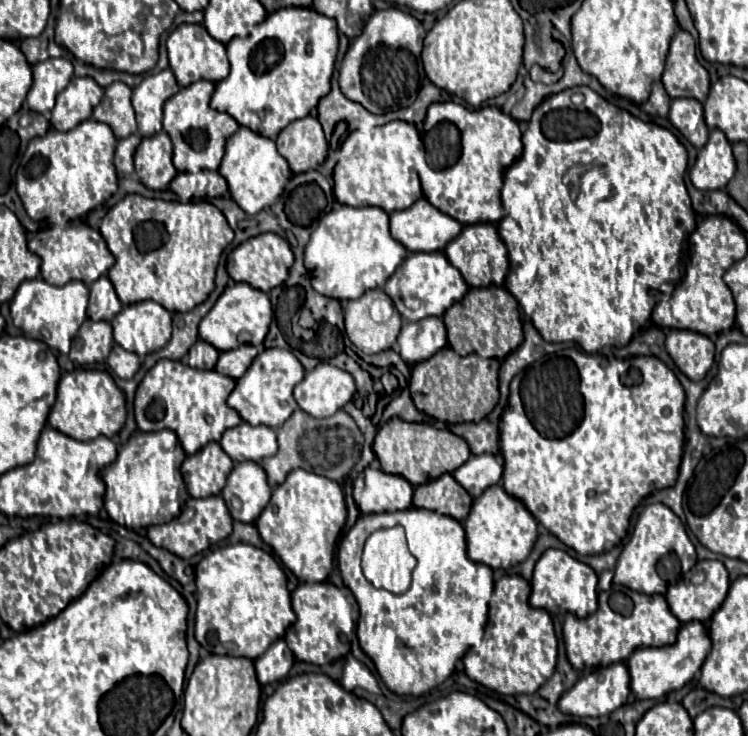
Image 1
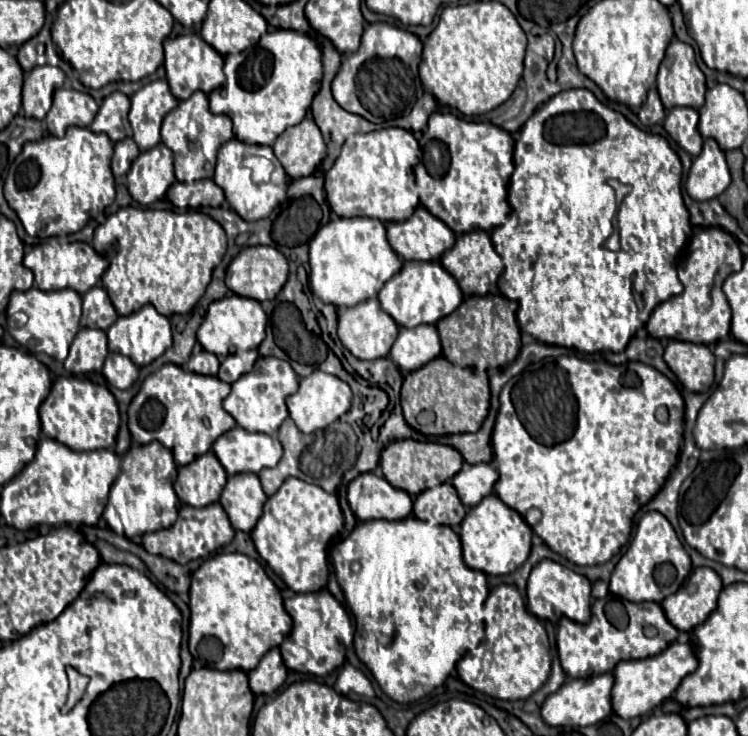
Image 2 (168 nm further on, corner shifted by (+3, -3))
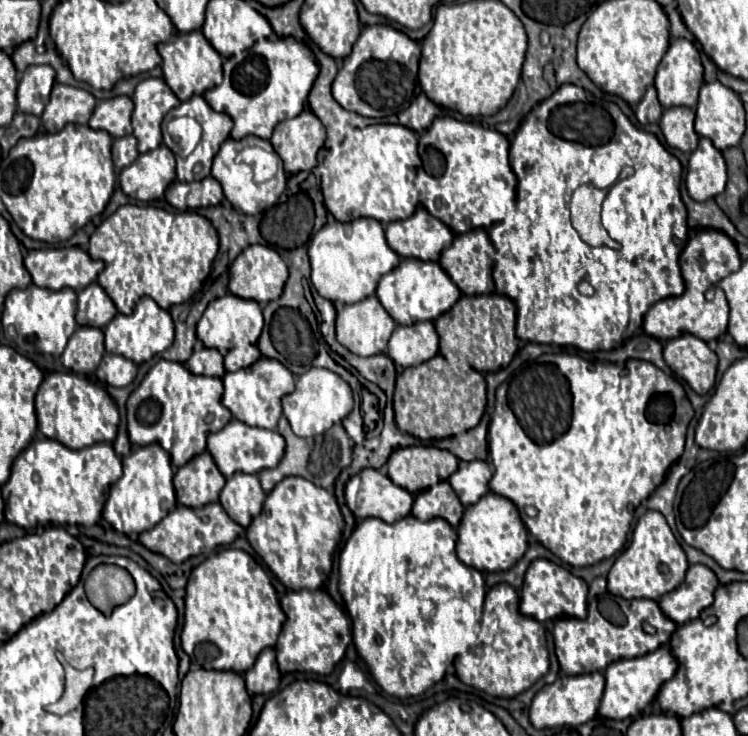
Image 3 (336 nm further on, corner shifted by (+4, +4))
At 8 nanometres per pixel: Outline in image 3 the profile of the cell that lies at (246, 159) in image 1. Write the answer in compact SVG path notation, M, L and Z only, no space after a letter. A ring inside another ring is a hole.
M246 136L246 138L242 138L242 140L232 140L232 138L228 138L228 140L220 146L218 154L214 156L212 176L222 184L222 190L224 190L226 200L228 200L236 210L240 210L240 212L244 212L244 214L260 214L260 212L264 212L266 208L272 208L272 206L278 202L280 194L282 194L284 188L286 188L286 174L276 174L272 180L268 180L268 184L256 184L256 182L252 180L252 172L248 170L248 166L246 166L246 164L236 164L236 154L238 154L242 148L246 148L246 146L258 146L258 148L264 148L264 150L272 152L272 144L270 144L268 140L258 138L258 136Z

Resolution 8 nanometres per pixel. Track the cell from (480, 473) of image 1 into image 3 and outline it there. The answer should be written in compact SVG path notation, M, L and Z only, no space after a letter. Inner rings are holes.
M460 462L460 468L448 478L456 496L464 506L476 504L486 492L490 492L488 482L492 478L492 468L488 462Z

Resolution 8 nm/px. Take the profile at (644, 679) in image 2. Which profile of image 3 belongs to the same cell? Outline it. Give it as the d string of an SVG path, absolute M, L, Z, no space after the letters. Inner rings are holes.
M662 646L654 652L648 652L638 658L618 660L618 662L610 664L604 670L606 686L604 686L600 706L598 706L598 716L610 718L610 720L624 720L624 718L638 716L656 698L660 686L674 676L676 668L678 668L678 664L668 646Z

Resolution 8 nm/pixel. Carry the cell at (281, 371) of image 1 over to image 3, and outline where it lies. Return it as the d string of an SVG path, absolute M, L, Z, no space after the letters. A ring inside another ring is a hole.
M260 358L250 368L242 368L242 372L228 372L224 378L224 396L222 404L232 412L232 416L248 426L276 430L278 418L282 416L282 398L294 392L294 376L290 370L278 360Z

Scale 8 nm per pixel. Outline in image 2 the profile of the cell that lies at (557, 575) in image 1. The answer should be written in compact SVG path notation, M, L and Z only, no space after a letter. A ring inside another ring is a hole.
M543 559L533 567L527 581L527 609L539 619L547 619L551 623L559 621L559 617L587 623L591 617L591 583L573 569L563 567L551 559Z

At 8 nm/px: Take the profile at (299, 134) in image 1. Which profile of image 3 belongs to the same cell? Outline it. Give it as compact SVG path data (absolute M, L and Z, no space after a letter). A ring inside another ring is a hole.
M304 110L296 118L278 124L270 138L288 174L312 170L316 166L316 154L324 146L324 140L326 130L310 110Z

